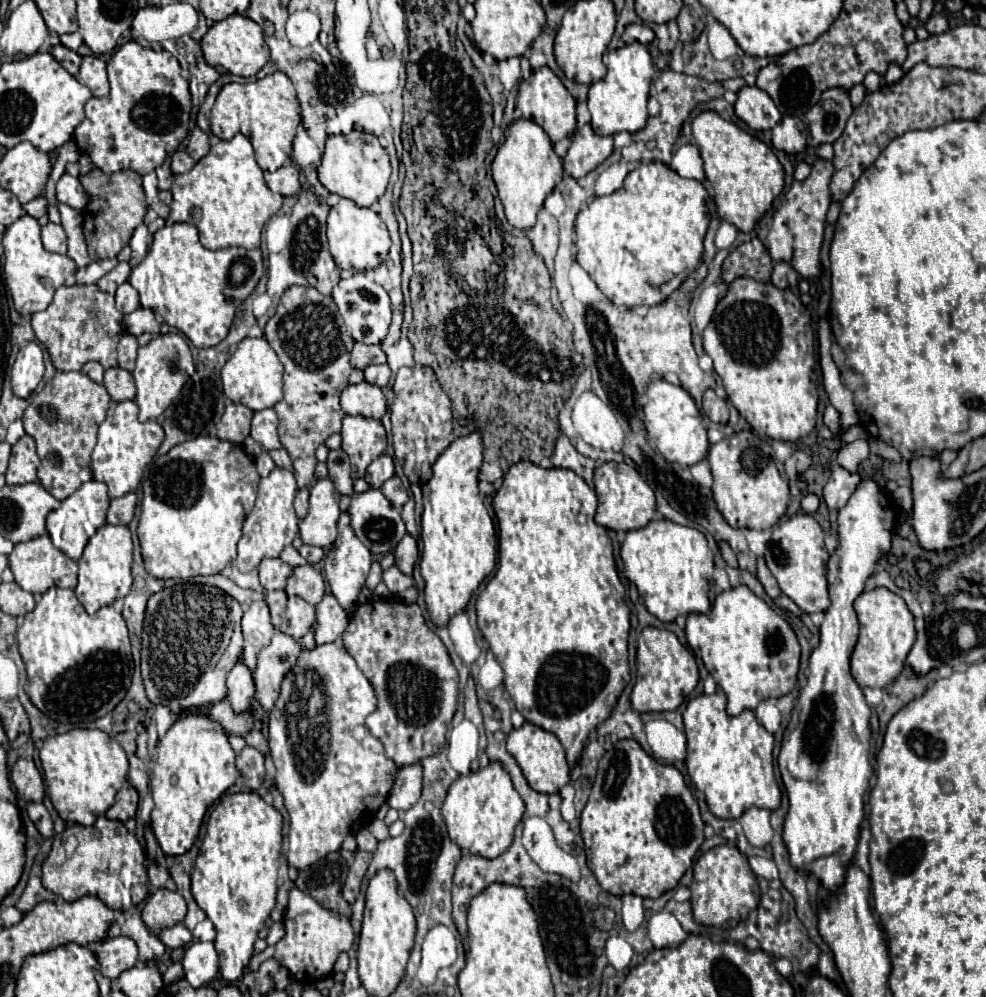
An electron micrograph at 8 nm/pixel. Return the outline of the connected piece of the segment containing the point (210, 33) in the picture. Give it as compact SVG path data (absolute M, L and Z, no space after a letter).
M241 14L215 22L207 30L207 34L201 38L201 48L203 48L203 56L207 64L211 64L213 68L221 68L223 72L231 72L231 74L245 76L245 78L255 76L269 60L269 46L265 44L263 30L251 18L241 16Z

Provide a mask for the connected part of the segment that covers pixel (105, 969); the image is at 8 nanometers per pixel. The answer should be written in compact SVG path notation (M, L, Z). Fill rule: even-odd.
M127 936L105 938L97 952L101 972L109 980L115 980L123 970L133 968L137 962L137 944Z

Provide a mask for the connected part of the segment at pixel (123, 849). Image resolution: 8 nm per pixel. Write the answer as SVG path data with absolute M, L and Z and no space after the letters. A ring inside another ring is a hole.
M99 816L93 826L71 824L61 834L55 834L53 848L43 864L43 886L65 902L73 902L85 894L101 898L113 910L127 910L147 896L145 852L123 822ZM67 836L77 838L77 848L67 854L63 842Z

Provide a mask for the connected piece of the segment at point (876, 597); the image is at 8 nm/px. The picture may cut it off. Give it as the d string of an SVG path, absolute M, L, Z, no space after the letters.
M887 588L861 592L861 596L855 600L855 612L859 618L861 632L855 652L851 656L851 674L861 688L885 688L905 668L905 658L915 642L913 614L909 612L901 596L889 592Z

